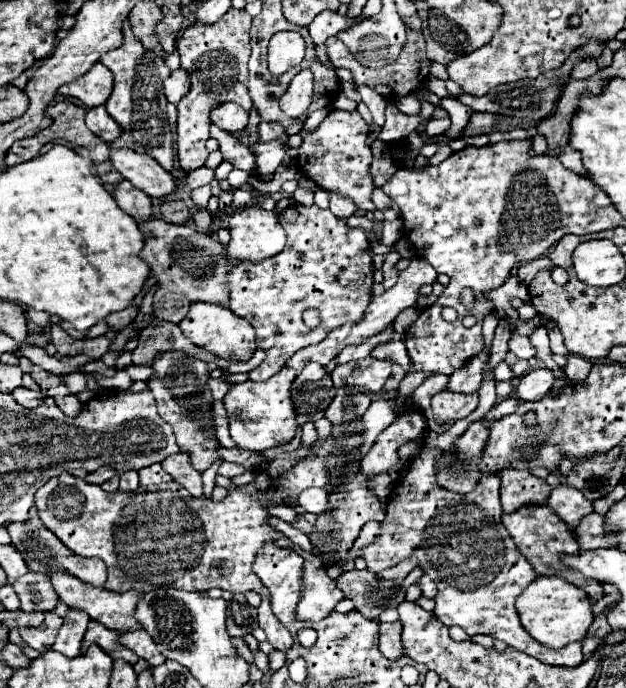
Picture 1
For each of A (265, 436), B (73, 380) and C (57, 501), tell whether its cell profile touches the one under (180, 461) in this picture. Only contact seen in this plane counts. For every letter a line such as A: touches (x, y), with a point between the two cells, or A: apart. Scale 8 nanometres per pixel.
A: apart
B: apart
C: touches (190, 493)

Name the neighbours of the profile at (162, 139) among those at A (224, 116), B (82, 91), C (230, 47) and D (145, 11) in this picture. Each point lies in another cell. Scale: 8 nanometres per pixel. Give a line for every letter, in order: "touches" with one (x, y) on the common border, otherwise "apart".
A: apart
B: touches (113, 80)
C: touches (174, 145)
D: touches (142, 42)

